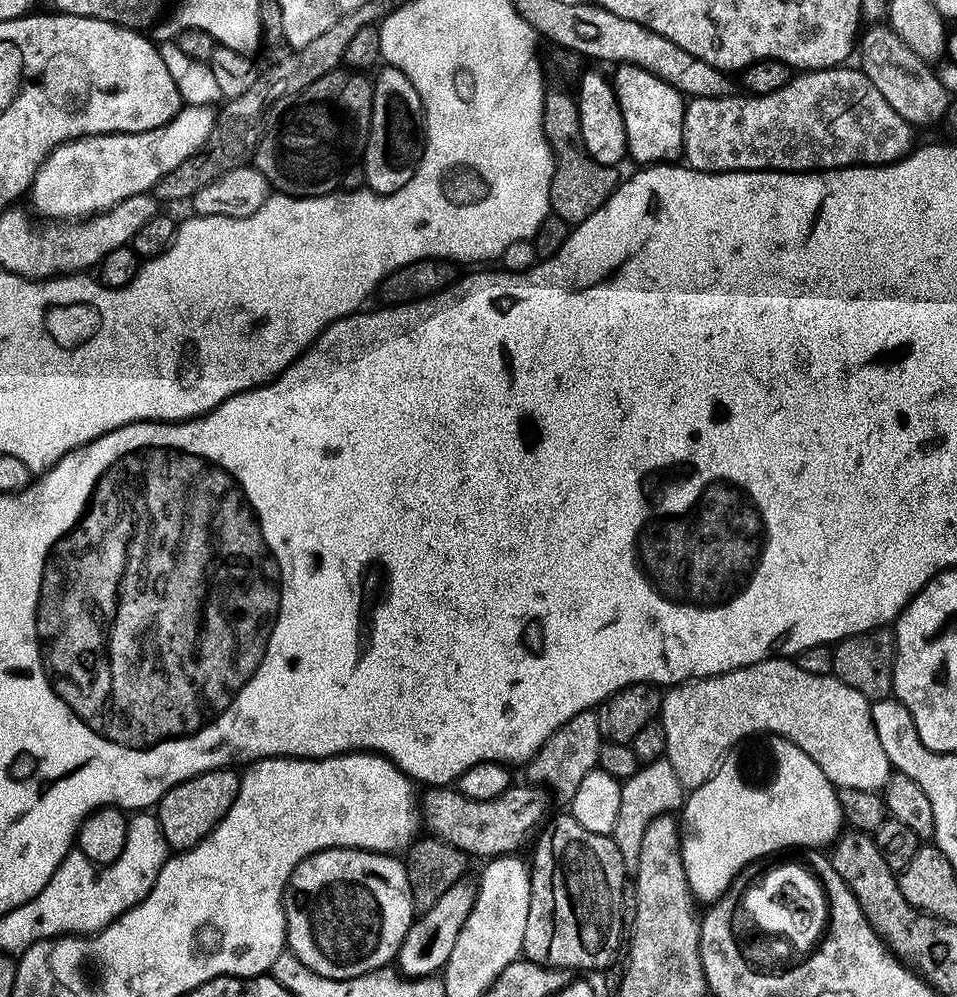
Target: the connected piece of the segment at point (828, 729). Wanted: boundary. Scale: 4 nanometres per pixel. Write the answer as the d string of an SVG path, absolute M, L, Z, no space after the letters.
M837 679L824 684L824 688L828 692L830 704L820 706L820 712L816 714L816 724L812 724L816 728L800 730L793 741L802 750L806 750L806 754L810 754L814 762L818 762L828 781L835 784L837 789L880 792L888 783L888 777L893 775L894 769L878 742L878 734L875 733L871 718L871 703L862 694L858 694L858 690Z

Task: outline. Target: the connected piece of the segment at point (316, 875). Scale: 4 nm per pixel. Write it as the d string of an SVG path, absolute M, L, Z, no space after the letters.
M355 846L324 848L298 862L284 890L284 935L287 951L293 952L314 974L322 978L349 980L397 959L414 919L408 869L395 855L370 852Z

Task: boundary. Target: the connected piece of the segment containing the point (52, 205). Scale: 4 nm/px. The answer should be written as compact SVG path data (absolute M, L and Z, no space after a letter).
M189 104L181 107L180 113L173 120L166 122L162 126L158 126L154 130L146 130L145 132L110 132L106 136L80 136L77 140L67 140L65 144L60 144L58 147L53 148L52 153L43 160L40 164L40 169L36 171L36 176L32 180L32 187L30 189L33 206L44 215L41 217L47 218L49 221L75 222L89 216L95 216L98 212L104 212L134 194L151 193L163 176L170 174L170 170L174 170L174 166L182 166L182 162L186 162L186 158L190 158L190 154L197 152L206 142L206 138L210 138L210 130L216 121L216 113L217 109L212 104Z

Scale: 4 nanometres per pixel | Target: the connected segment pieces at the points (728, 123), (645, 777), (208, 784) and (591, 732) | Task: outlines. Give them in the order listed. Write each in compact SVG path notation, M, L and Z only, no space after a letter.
M837 66L801 71L799 74L793 75L792 80L786 82L786 86L782 86L782 90L774 90L774 94L766 94L765 96L733 94L718 98L689 99L684 110L684 151L682 153L687 167L696 168L699 172L762 172L765 170L814 172L825 168L850 168L854 164L892 164L908 155L914 147L914 141L912 141L913 125L907 124L902 118L902 114L898 114L898 110L894 110L894 106L890 106L890 102L886 102L886 98L882 98L881 92L874 87L874 82L870 82L870 78L866 78L866 74L861 72L859 67L848 67Z
M663 756L645 763L634 775L621 783L620 807L611 832L622 856L625 875L634 878L638 872L639 855L642 854L642 839L654 817L679 811L686 798L686 790L674 772L673 766Z
M231 767L215 768L192 776L189 780L175 784L162 797L158 805L158 819L169 849L187 850L201 844L218 827L222 818L226 818L240 789L240 776L232 771Z
M589 710L582 714L574 714L527 761L528 776L533 785L547 790L556 800L564 806L571 805L572 799L578 791L578 786L586 774L598 768L598 754L602 737L600 735L600 718L595 711Z

